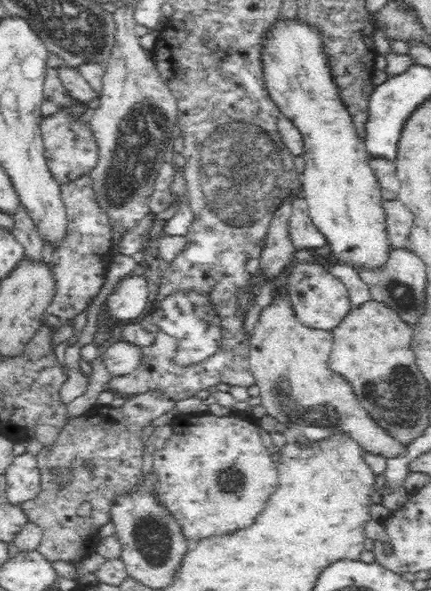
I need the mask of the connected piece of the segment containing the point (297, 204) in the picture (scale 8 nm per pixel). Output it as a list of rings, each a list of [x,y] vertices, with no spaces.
[[[297,197],[293,203],[293,212],[289,217],[289,240],[298,249],[315,249],[326,244],[308,215],[308,204],[303,197]]]

